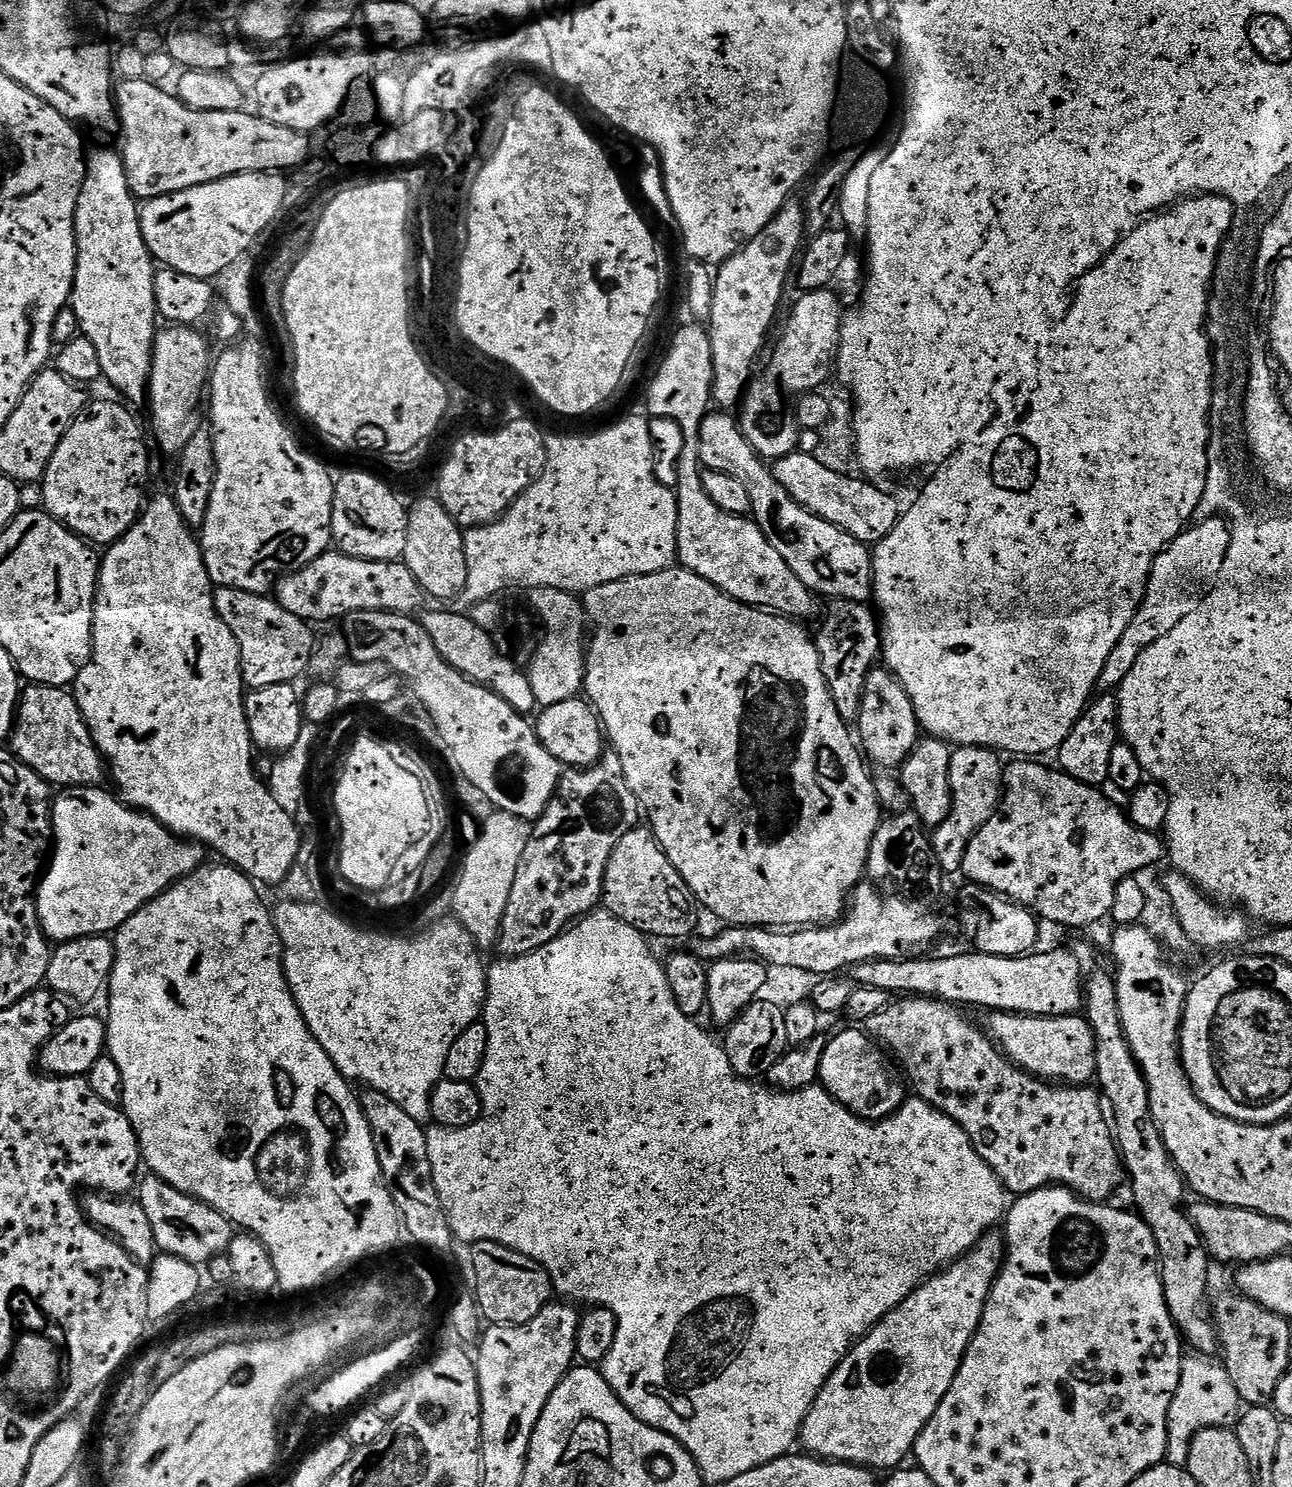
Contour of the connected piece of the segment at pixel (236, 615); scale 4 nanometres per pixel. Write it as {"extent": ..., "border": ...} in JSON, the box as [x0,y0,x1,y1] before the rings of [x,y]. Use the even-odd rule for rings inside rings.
{"extent":[212,588,318,689],"border":[[[216,588],[212,597],[217,614],[226,626],[230,626],[238,642],[242,678],[249,689],[290,684],[299,681],[304,671],[309,671],[318,640],[312,637],[313,629],[308,621],[294,618],[290,610],[282,610],[271,595],[259,596],[246,590]]]}

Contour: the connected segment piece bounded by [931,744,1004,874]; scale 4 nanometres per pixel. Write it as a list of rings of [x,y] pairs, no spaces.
[[[957,745],[951,756],[950,782],[952,804],[944,822],[933,832],[931,843],[938,862],[945,873],[961,871],[966,846],[978,829],[996,813],[1003,783],[1001,757],[991,749],[980,746]]]

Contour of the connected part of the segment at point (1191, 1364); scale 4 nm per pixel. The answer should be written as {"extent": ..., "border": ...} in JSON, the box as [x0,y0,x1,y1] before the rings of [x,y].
{"extent":[1166,1354,1242,1468],"border":[[[1188,1354],[1180,1361],[1178,1390],[1170,1402],[1168,1429],[1166,1430],[1166,1460],[1175,1468],[1184,1468],[1188,1462],[1190,1446],[1194,1438],[1207,1428],[1227,1428],[1239,1417],[1242,1401],[1230,1374],[1226,1374],[1223,1363],[1216,1364],[1204,1354]]]}

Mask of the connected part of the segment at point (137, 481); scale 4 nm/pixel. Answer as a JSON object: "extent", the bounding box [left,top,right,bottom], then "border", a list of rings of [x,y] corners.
{"extent":[42,400,148,546],"border":[[[112,400],[89,403],[70,430],[66,430],[62,442],[58,442],[58,450],[54,450],[54,458],[50,458],[42,481],[44,508],[48,515],[96,546],[121,540],[136,525],[146,504],[144,483],[148,480],[148,448],[144,445],[144,432],[139,422],[127,412],[129,409],[120,404]]]}

